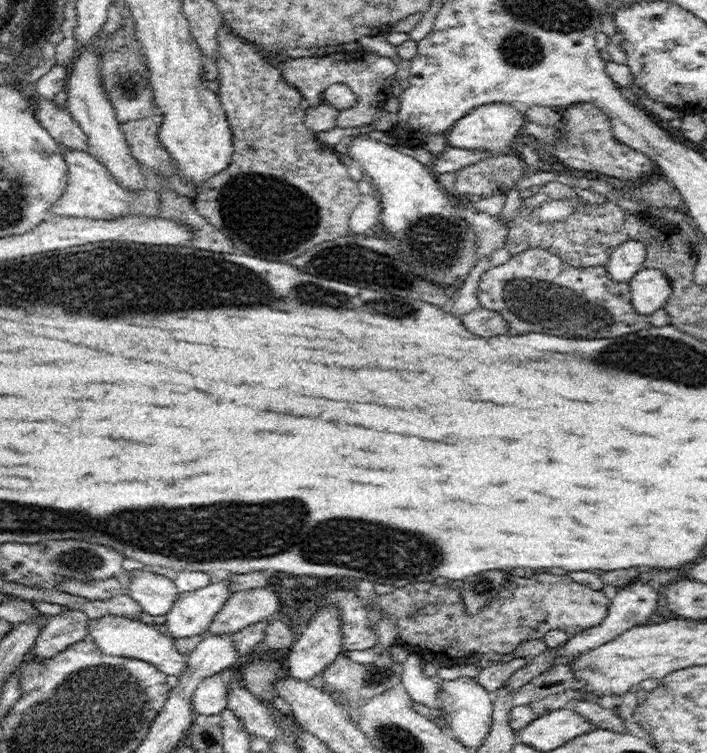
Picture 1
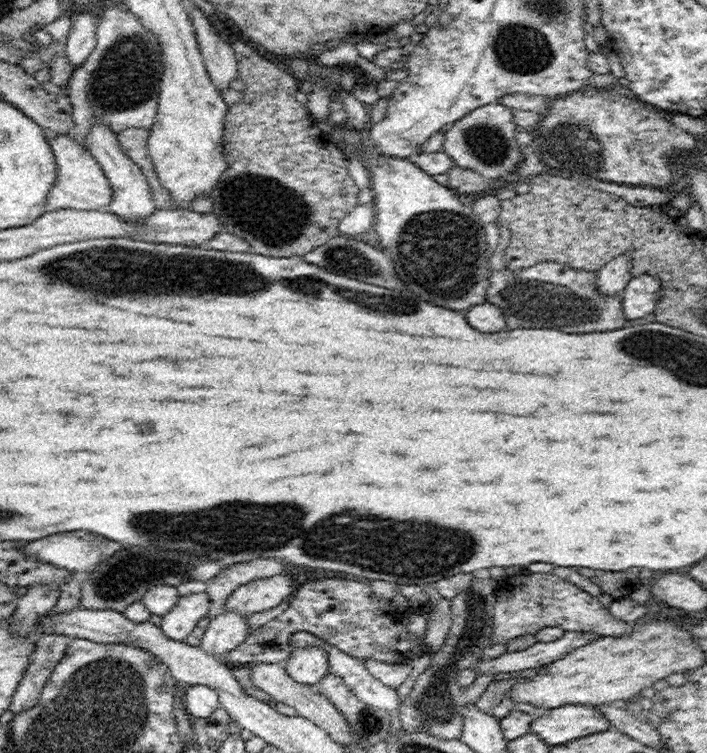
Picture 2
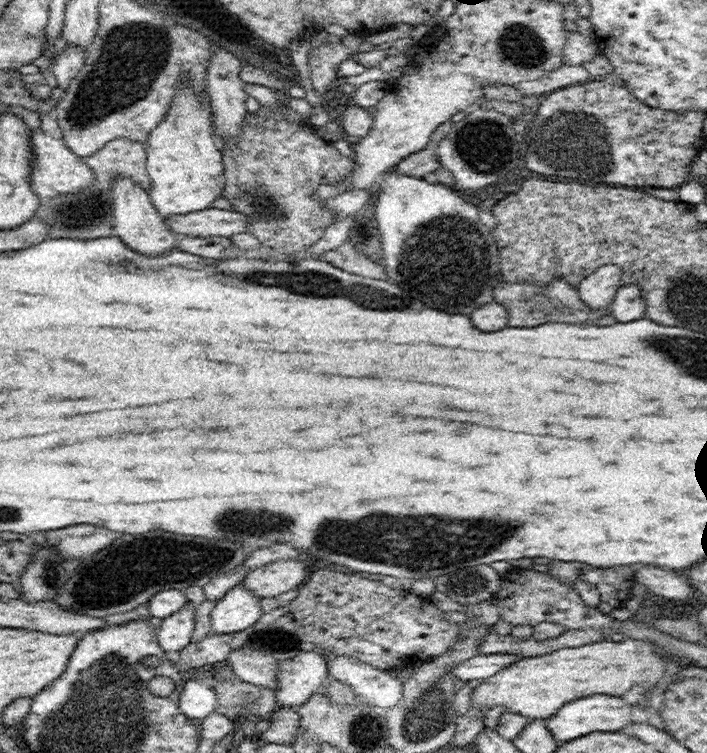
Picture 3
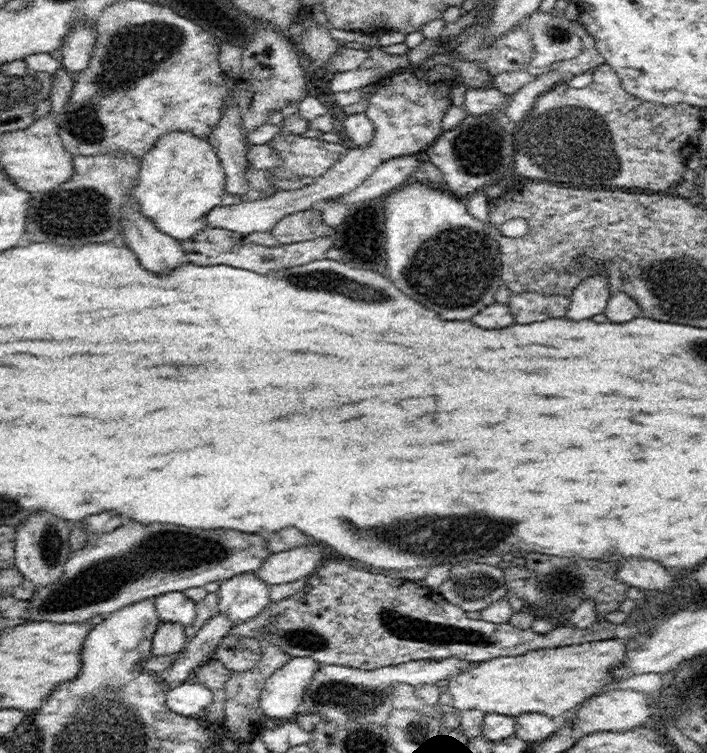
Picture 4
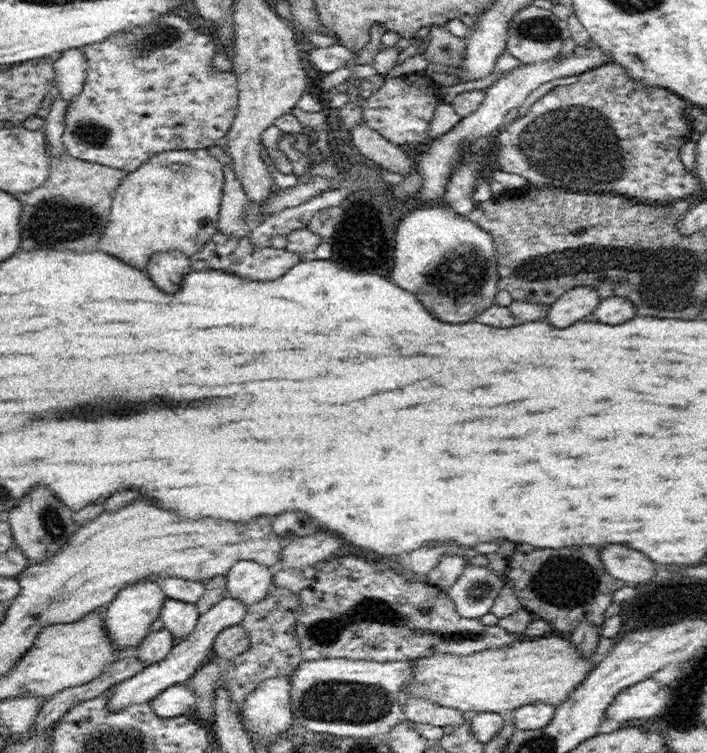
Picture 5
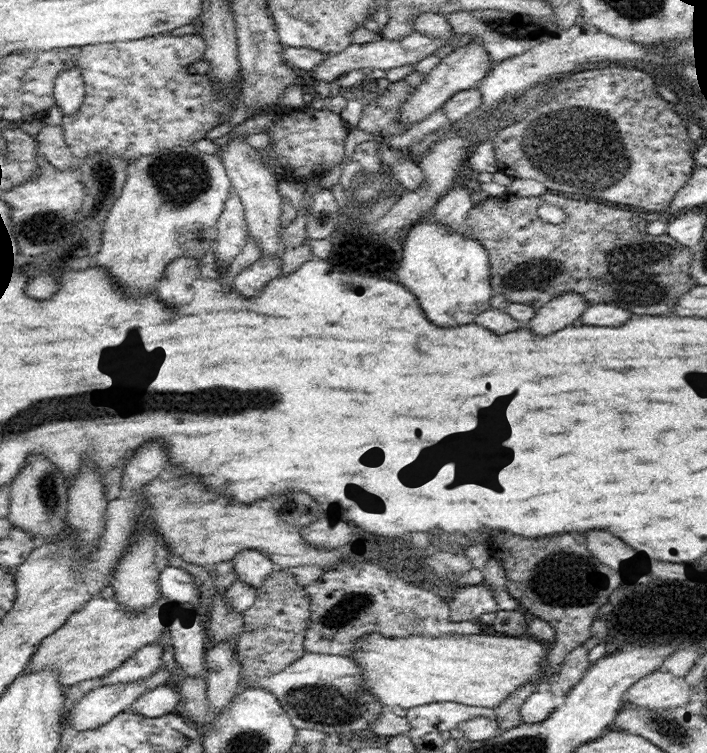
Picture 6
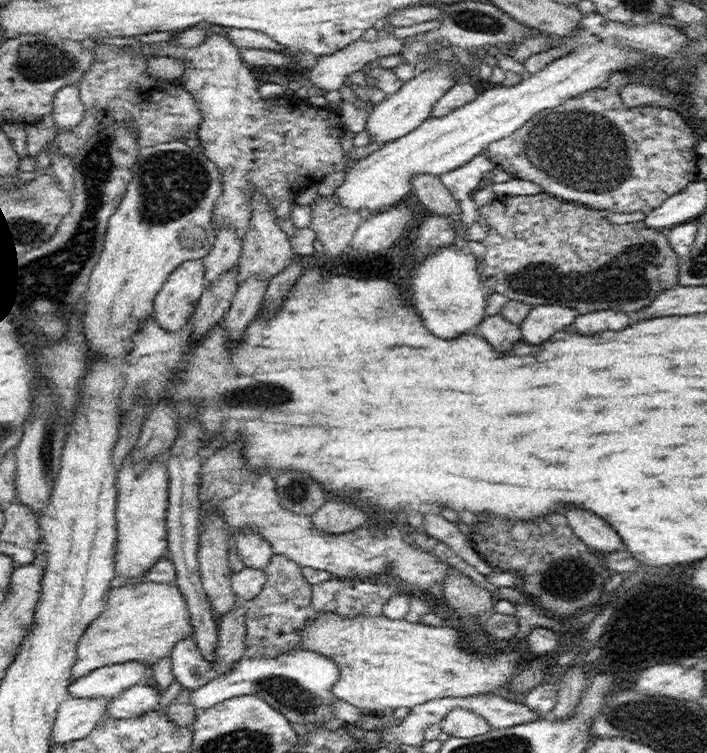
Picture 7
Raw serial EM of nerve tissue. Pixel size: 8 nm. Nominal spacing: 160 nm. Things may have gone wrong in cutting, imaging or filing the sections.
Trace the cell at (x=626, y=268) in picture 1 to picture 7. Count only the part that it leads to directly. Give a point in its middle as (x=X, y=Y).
(x=542, y=322)

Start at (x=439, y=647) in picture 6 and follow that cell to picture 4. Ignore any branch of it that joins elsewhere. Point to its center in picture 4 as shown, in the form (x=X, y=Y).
(x=553, y=682)

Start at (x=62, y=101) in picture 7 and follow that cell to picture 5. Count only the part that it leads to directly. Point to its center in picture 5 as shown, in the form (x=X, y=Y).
(x=71, y=69)

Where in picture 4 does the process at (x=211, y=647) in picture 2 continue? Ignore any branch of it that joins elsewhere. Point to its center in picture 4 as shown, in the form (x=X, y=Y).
(x=245, y=596)

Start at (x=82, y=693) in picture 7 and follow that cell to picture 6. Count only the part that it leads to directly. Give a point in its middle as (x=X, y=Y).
(x=142, y=665)

